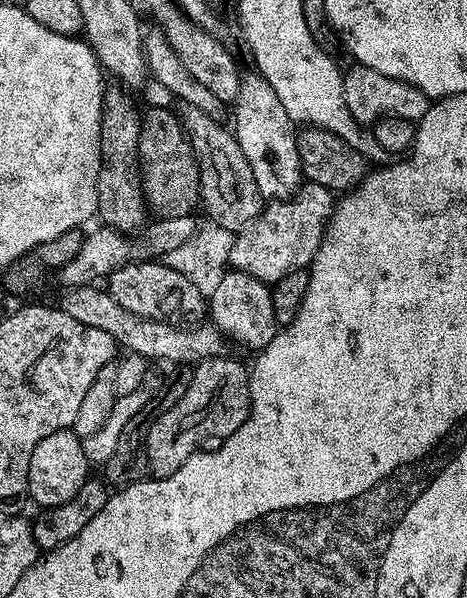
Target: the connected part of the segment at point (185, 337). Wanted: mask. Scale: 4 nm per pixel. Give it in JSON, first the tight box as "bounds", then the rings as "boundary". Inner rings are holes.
{"bounds":[60,285,228,364],"boundary":[[[101,285],[75,286],[65,291],[60,302],[60,309],[68,312],[72,320],[80,320],[80,324],[88,324],[88,328],[100,328],[100,332],[108,332],[112,340],[123,351],[139,354],[147,360],[167,358],[175,364],[197,364],[209,358],[221,358],[227,353],[228,339],[213,324],[171,324],[152,320],[144,316],[136,316],[136,312],[128,312],[128,308],[120,308],[107,289]]]}

